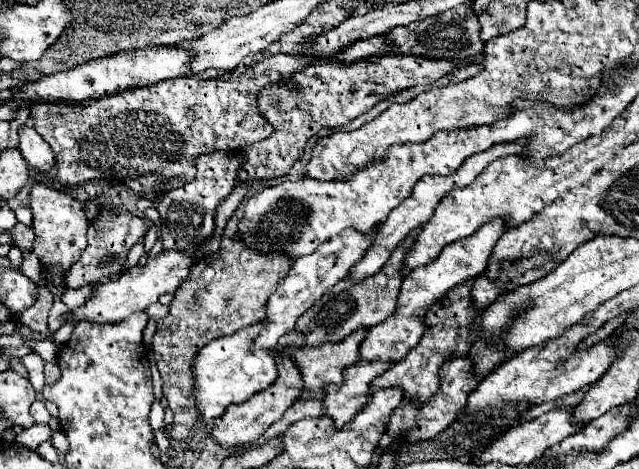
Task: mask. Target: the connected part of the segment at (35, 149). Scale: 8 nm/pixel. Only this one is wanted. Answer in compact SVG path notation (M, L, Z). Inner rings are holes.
M21 128L19 138L21 138L19 152L29 164L29 168L35 168L39 172L47 172L53 168L55 156L51 146L33 128Z

